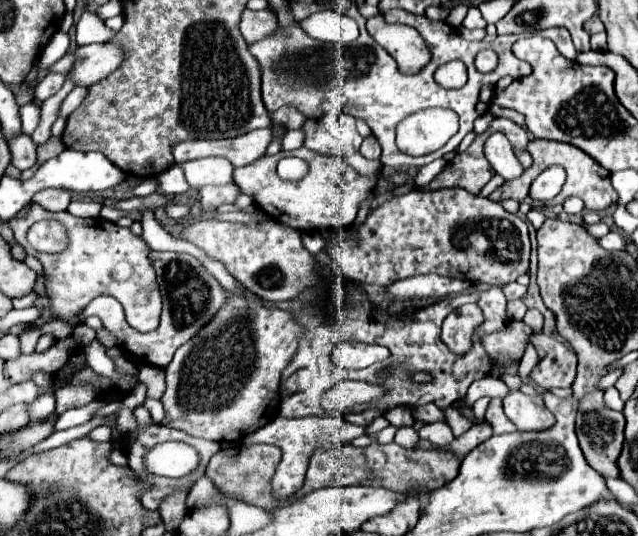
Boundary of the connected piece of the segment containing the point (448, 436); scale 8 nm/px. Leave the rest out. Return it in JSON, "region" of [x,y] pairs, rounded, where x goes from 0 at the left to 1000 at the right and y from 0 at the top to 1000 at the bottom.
{"region":[[[683,785],[661,797],[661,819],[671,819],[683,830],[702,830],[712,819],[712,812],[696,785]]]}

